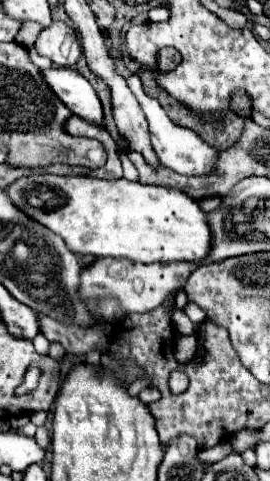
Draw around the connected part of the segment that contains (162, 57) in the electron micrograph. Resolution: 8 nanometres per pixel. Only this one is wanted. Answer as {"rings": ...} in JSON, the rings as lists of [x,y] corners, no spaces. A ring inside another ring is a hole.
{"rings":[[[175,49],[159,51],[159,71],[173,71],[181,63],[181,55]]]}

